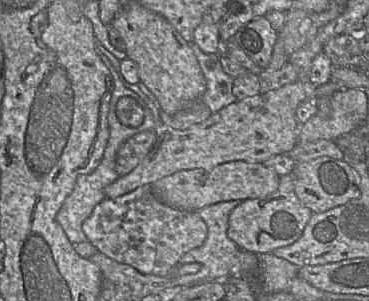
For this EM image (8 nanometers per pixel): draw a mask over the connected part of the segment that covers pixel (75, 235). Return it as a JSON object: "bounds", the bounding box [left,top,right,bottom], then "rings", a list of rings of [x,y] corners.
{"bounds":[57,78,156,244],"rings":[[[112,78],[114,83],[113,94],[110,101],[109,113],[108,113],[108,126],[110,137],[105,148],[103,158],[97,168],[90,174],[78,176],[74,189],[71,194],[64,201],[61,209],[57,214],[57,222],[63,229],[68,240],[72,244],[78,244],[81,242],[86,242],[87,238],[82,230],[82,224],[85,219],[87,219],[92,213],[94,207],[105,199],[105,188],[113,183],[119,178],[118,174],[115,171],[115,159],[119,147],[133,135],[146,131],[156,129],[156,122],[152,115],[152,112],[147,108],[146,104],[142,104],[142,107],[145,111],[146,118],[143,118],[142,123],[137,127],[129,127],[124,124],[118,124],[115,121],[115,108],[116,103],[121,95],[121,93],[127,93],[130,96],[137,98],[138,96],[131,90],[124,87],[120,78]]]}

